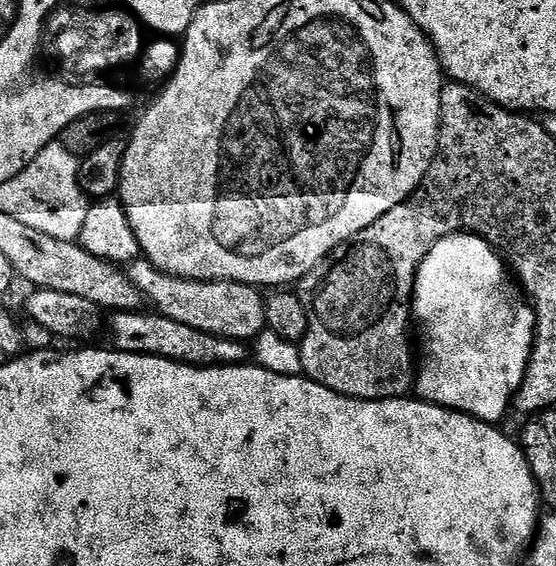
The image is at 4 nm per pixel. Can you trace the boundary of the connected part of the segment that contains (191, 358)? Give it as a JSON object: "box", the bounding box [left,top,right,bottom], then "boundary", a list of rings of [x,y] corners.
{"box":[111,311,250,366],"boundary":[[[132,311],[111,315],[111,345],[115,349],[138,356],[165,358],[171,362],[187,362],[190,366],[239,366],[249,361],[250,350],[243,342],[235,342],[233,338],[215,338],[155,312],[144,313]]]}

